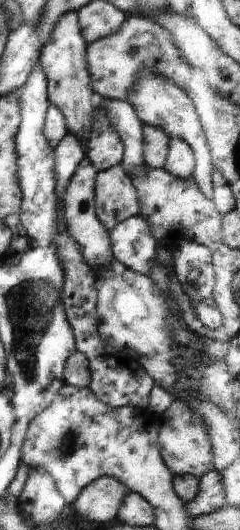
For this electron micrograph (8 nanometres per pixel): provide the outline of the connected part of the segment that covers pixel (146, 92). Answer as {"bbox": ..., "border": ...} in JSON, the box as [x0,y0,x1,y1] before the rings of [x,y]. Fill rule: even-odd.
{"bbox":[127,70,214,199],"border":[[[144,70],[139,81],[132,88],[128,95],[127,103],[131,104],[136,114],[144,124],[162,128],[171,138],[181,138],[194,153],[195,174],[192,180],[197,184],[199,191],[202,191],[207,199],[212,199],[214,194],[213,182],[213,156],[210,146],[207,143],[206,132],[199,119],[197,108],[193,100],[175,82],[167,79],[159,73]]]}

